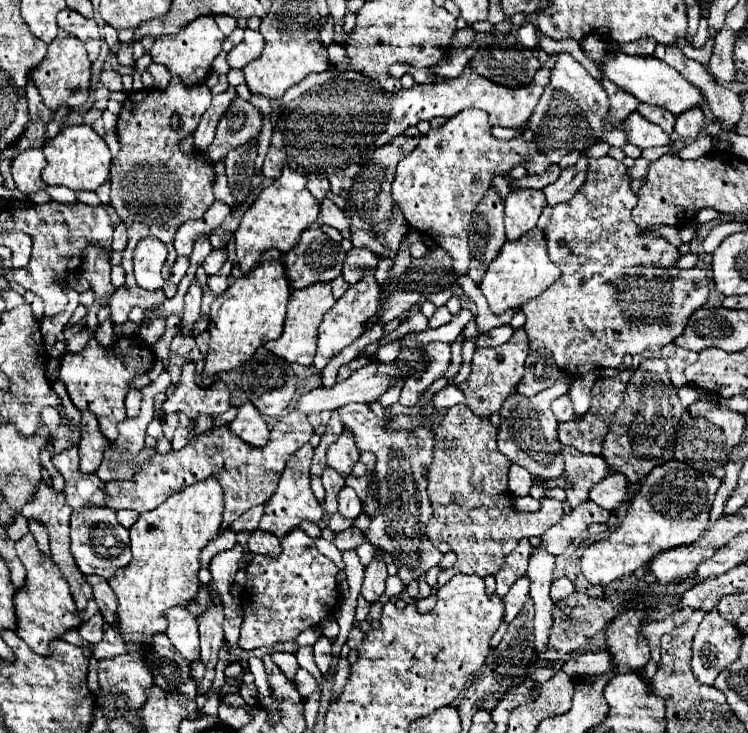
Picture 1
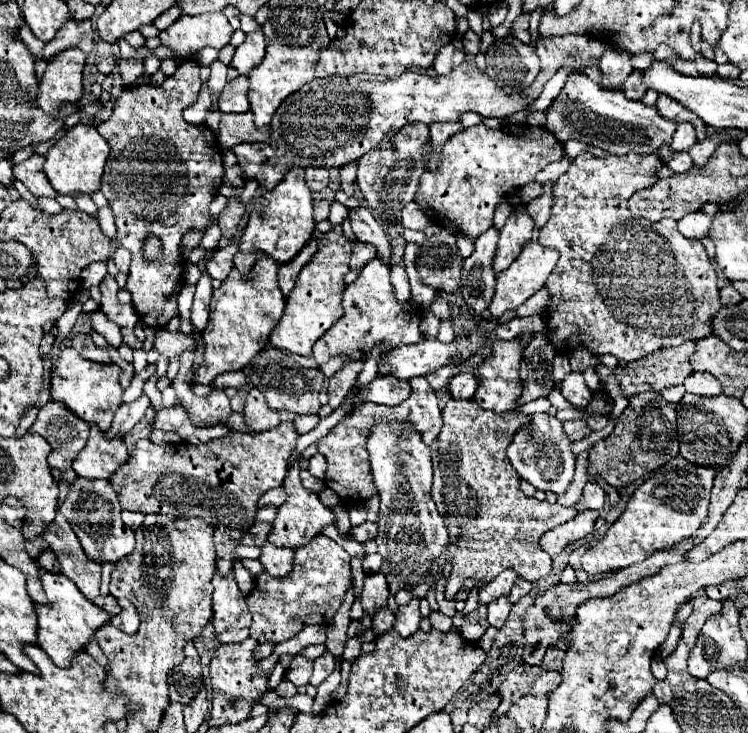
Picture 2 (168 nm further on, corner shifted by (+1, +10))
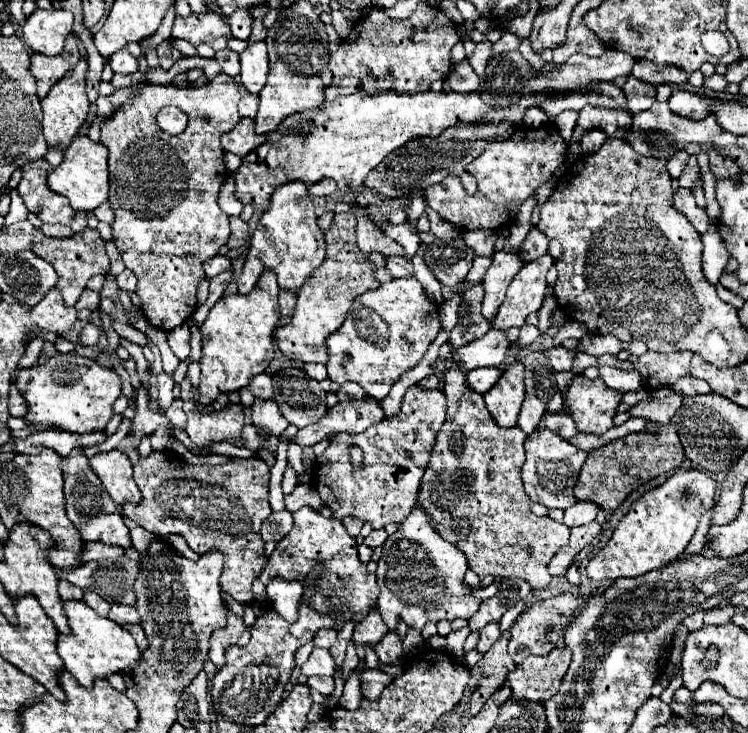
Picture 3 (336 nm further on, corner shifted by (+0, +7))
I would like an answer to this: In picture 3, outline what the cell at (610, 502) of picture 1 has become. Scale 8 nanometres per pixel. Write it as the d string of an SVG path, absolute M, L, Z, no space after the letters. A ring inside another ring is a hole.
M576 501L568 511L564 511L564 525L566 527L580 527L586 523L592 523L596 517L598 509L594 507L594 503L584 503L584 501Z

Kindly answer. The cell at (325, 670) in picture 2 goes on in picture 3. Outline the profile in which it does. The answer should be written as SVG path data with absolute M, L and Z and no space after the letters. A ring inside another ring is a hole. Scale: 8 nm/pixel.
M308 677L308 685L320 695L328 697L334 691L334 677Z

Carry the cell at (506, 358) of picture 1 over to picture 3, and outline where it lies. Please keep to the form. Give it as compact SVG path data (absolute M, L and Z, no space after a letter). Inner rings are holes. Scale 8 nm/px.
M512 363L500 377L500 383L484 393L486 407L500 427L516 427L520 405L524 401L524 365Z

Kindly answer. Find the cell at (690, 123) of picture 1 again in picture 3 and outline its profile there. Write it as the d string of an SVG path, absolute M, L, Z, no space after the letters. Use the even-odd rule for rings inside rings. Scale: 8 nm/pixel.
M680 151L680 153L676 153L674 157L670 157L668 159L668 173L670 173L670 177L672 179L678 179L680 177L680 173L684 171L684 167L686 167L686 161L688 161L688 153L684 153L684 151Z

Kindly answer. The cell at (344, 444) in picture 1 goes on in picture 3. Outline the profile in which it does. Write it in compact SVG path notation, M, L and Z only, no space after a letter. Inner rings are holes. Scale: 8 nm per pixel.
M412 385L404 397L402 411L396 417L384 419L358 435L336 435L322 453L324 461L320 461L320 457L316 459L312 481L322 503L336 519L354 515L370 523L372 529L382 529L388 523L402 523L416 503L420 479L430 459L434 437L444 423L444 415L446 403L440 389L422 391L418 385ZM354 445L358 445L364 455L360 469L354 469L348 461L350 447Z

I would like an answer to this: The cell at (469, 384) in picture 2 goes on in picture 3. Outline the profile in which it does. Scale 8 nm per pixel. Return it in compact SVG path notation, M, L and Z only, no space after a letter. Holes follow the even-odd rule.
M478 367L478 369L472 369L468 373L468 387L472 387L474 391L480 391L480 393L486 393L492 385L496 385L500 375L502 375L500 367Z

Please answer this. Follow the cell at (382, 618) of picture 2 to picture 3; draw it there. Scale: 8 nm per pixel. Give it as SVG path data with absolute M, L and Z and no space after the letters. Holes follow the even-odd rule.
M386 633L384 639L374 647L382 665L400 665L404 661L402 639L396 633Z

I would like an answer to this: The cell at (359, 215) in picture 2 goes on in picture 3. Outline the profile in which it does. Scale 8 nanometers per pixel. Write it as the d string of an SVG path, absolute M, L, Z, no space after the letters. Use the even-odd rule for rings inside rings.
M386 257L386 263L394 277L412 277L414 275L412 261L408 261L404 257Z

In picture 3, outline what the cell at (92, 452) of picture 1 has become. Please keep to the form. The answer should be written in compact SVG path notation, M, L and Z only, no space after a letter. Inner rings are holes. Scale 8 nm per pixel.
M108 451L98 453L90 457L90 463L100 477L104 489L110 493L114 503L122 507L124 503L138 505L142 501L140 489L132 479L132 463L130 459L120 451Z

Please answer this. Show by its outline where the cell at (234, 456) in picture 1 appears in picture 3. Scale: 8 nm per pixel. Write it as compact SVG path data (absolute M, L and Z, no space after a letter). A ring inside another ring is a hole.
M152 451L150 457L136 461L136 471L134 471L134 479L144 499L136 507L128 503L122 515L136 521L154 535L172 535L172 533L182 535L188 547L196 553L208 553L212 549L220 551L224 555L224 569L220 579L222 589L240 603L250 603L254 601L252 583L256 577L260 577L260 573L268 563L264 555L264 541L260 537L260 525L272 513L268 505L268 477L270 477L268 465L260 458L234 457L227 465L210 467L210 465L186 465L178 457L174 457L172 451Z

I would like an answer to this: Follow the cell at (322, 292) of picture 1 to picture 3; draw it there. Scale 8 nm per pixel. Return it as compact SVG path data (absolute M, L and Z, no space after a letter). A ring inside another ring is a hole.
M334 213L330 229L324 231L324 239L324 263L314 271L312 279L304 283L304 287L298 291L298 301L290 323L276 331L278 347L288 359L322 365L328 363L326 339L340 329L352 301L358 295L380 287L380 283L374 279L374 263L368 259L366 253L356 247L356 217L352 213Z

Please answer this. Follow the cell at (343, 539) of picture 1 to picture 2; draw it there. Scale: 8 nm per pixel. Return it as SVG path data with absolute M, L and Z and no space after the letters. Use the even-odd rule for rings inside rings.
M363 522L363 524L351 528L349 538L353 538L355 542L365 542L365 540L375 538L375 534L377 534L377 524L373 524L373 522Z

